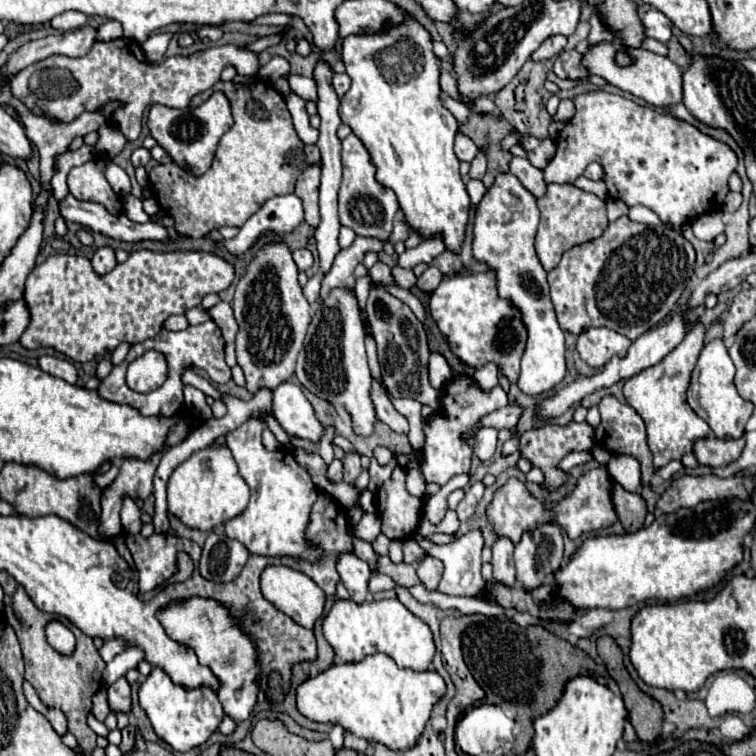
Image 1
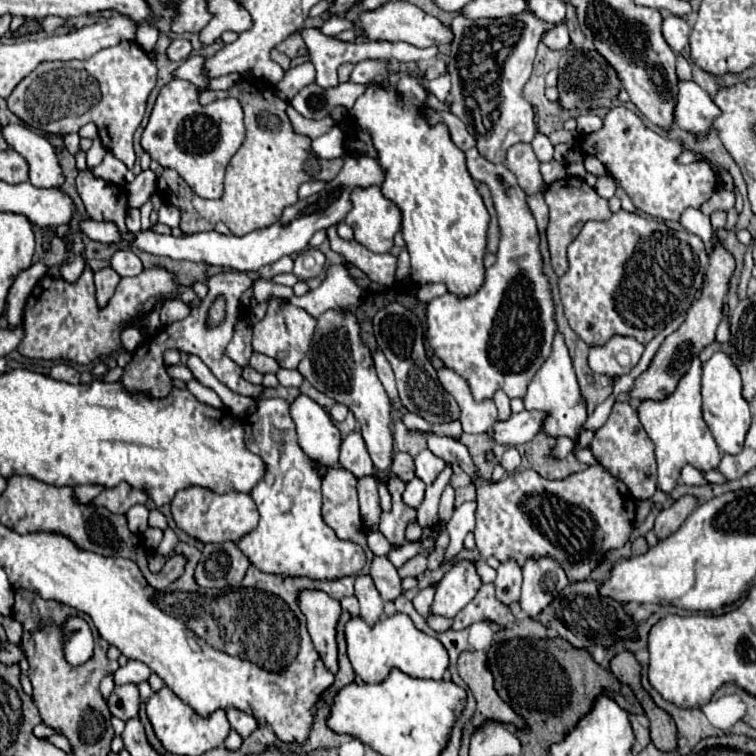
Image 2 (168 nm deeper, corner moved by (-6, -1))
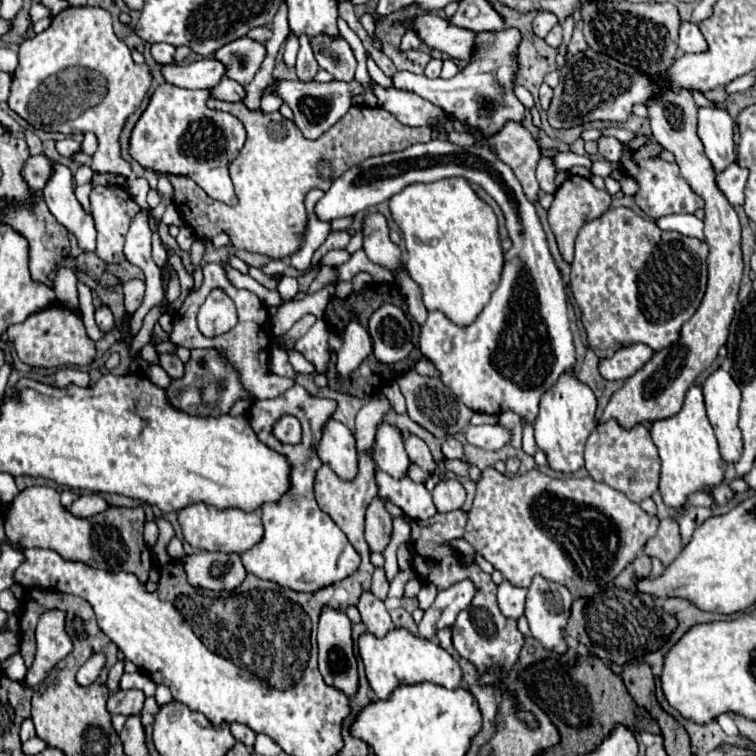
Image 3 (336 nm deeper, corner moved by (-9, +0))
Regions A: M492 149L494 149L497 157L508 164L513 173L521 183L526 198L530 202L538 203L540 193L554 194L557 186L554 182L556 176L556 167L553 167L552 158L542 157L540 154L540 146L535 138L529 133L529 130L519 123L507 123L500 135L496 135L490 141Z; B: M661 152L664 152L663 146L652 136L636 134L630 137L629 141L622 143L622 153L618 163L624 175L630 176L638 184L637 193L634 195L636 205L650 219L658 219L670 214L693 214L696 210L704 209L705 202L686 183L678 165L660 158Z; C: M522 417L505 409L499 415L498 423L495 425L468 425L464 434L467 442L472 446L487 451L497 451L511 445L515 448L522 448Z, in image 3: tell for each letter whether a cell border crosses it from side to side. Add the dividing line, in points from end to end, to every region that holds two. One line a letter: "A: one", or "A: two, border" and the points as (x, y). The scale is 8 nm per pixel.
A: two, border (541, 156), (535, 168), (535, 179), (541, 191)
B: one
C: two, border (497, 423), (500, 423), (511, 432), (510, 444)

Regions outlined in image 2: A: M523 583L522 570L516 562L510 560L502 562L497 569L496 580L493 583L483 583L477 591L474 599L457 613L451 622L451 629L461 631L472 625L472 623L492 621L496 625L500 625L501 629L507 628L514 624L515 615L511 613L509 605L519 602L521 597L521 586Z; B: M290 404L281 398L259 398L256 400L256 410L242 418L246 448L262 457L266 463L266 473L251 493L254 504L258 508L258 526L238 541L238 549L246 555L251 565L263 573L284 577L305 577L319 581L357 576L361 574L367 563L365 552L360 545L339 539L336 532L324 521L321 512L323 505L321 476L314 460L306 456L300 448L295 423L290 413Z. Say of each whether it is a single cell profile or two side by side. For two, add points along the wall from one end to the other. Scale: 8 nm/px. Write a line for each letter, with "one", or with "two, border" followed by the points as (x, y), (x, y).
A: two, border (493, 583), (495, 596), (507, 606)
B: one

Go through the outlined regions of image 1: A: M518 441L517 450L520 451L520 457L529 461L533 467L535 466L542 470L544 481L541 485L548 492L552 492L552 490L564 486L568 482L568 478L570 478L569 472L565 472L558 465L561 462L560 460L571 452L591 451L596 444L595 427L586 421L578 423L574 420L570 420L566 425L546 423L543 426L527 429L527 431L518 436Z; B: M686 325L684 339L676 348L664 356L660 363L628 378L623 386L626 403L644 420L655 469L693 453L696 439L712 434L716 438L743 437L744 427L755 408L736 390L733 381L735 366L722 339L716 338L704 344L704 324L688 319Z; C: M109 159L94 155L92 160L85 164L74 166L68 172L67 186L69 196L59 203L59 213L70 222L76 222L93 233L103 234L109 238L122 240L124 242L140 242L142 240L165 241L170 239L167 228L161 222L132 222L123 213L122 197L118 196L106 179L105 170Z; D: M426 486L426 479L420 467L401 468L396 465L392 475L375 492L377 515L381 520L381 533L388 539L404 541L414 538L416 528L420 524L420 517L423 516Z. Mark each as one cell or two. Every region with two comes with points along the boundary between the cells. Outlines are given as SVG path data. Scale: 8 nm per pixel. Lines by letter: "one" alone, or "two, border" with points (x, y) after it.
A: one
B: two, border (705, 344), (701, 348), (691, 369), (686, 389), (686, 401), (706, 422), (712, 433)
C: two, border (69, 194), (71, 193), (77, 199), (101, 203), (111, 213), (123, 213)
D: two, border (406, 468), (404, 475), (405, 487), (413, 495), (423, 498)

